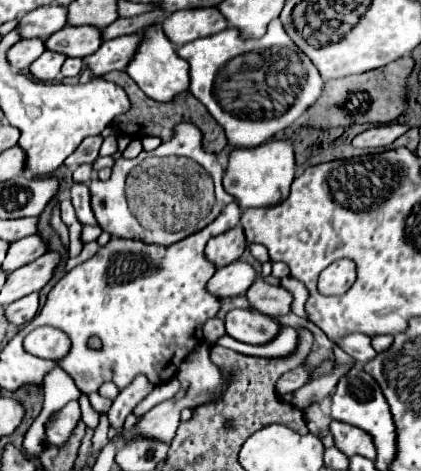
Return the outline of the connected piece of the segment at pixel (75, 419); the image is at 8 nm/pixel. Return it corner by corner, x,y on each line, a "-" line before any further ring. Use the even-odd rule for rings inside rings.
77,401
67,403
61,411
57,411
57,413
53,415
53,419
51,419
49,425
47,425
49,443
51,443
53,447
63,447
63,445
69,441
73,429
77,427
77,423
79,423
79,419
81,419
79,403
77,403

